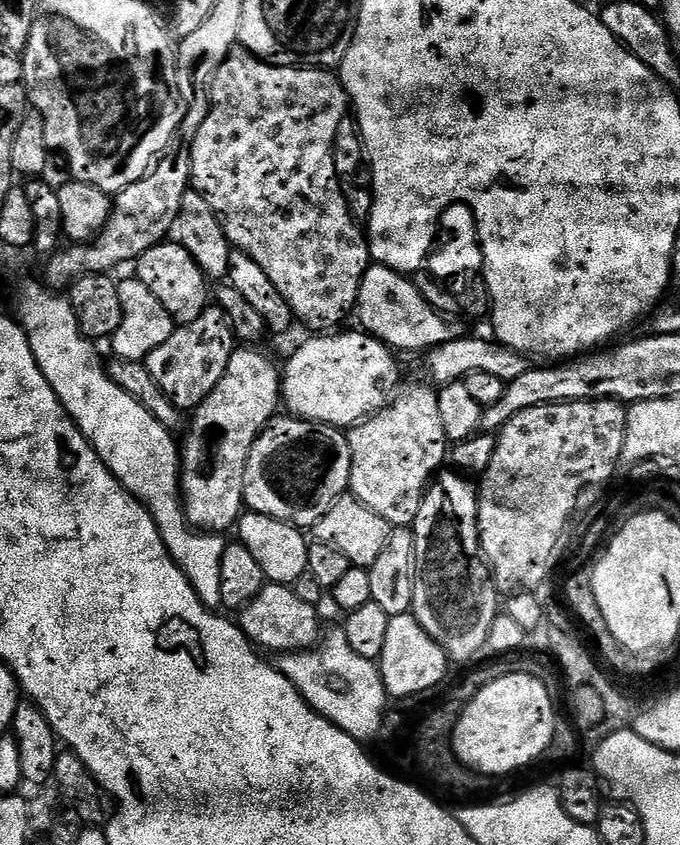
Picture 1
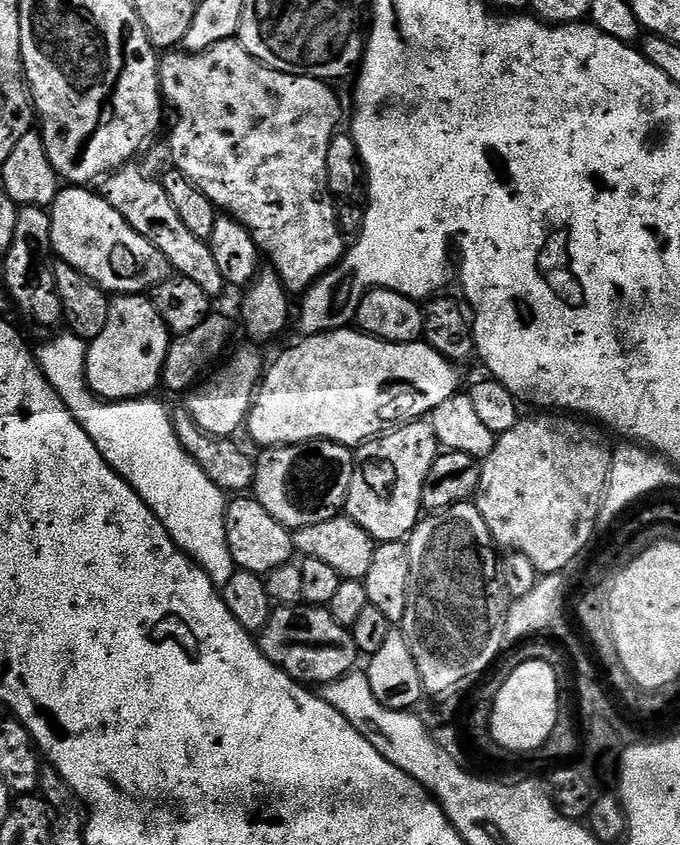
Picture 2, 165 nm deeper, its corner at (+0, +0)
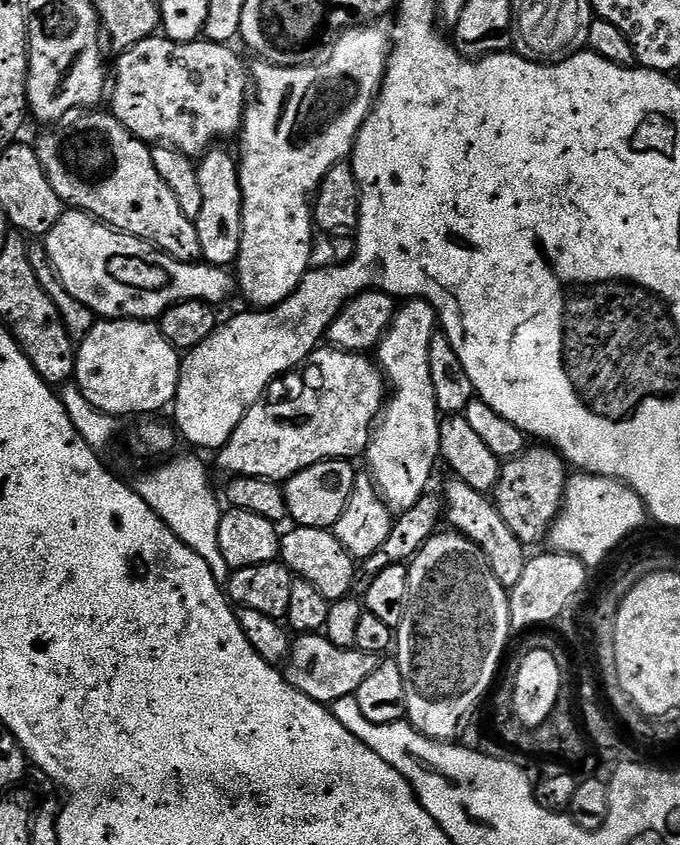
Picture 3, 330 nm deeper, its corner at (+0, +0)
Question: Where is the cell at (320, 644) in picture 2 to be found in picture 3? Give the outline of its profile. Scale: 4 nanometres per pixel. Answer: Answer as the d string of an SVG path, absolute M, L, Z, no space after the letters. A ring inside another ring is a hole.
M318 632L297 635L288 651L286 675L290 683L302 694L314 698L319 704L330 706L338 698L355 696L358 686L382 663L379 656L367 656L357 648L334 646L328 637Z

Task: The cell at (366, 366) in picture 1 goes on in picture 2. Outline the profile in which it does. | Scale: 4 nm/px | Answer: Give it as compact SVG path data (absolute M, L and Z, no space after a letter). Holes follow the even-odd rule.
M346 327L337 328L334 332L319 332L317 336L304 336L297 348L286 349L269 368L267 365L246 421L246 432L252 435L254 443L260 444L261 449L274 448L282 444L310 444L314 440L329 440L335 444L349 446L366 444L383 436L385 432L399 428L402 424L411 424L413 420L427 417L438 406L442 406L442 402L446 402L446 398L457 395L461 391L461 369L442 354L438 354L438 350L434 350L431 346L425 344L423 339L411 340L405 344L396 344L392 340L381 340L378 336L370 336L363 330L352 331L351 327Z

